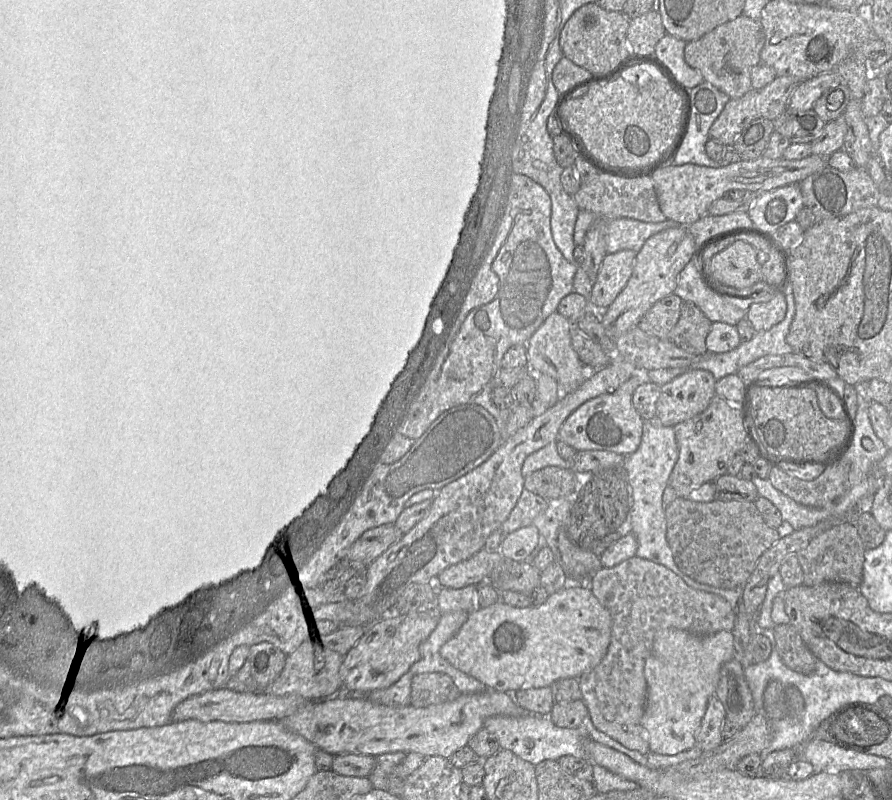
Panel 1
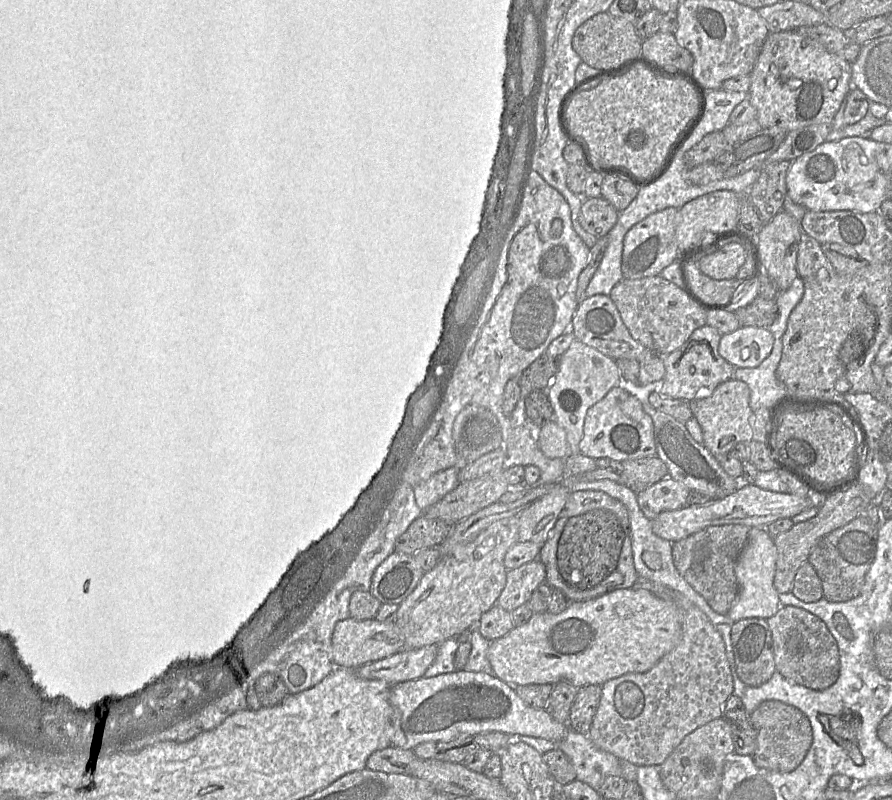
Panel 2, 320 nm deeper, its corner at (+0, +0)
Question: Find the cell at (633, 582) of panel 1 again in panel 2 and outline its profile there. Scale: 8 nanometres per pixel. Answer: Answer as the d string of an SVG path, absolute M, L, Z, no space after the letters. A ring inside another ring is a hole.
M639 576L636 587L648 590L677 608L681 615L682 637L679 644L649 671L628 673L601 686L599 706L588 736L601 750L641 767L662 765L688 734L723 717L723 706L733 695L733 678L720 633L695 604L679 591Z

